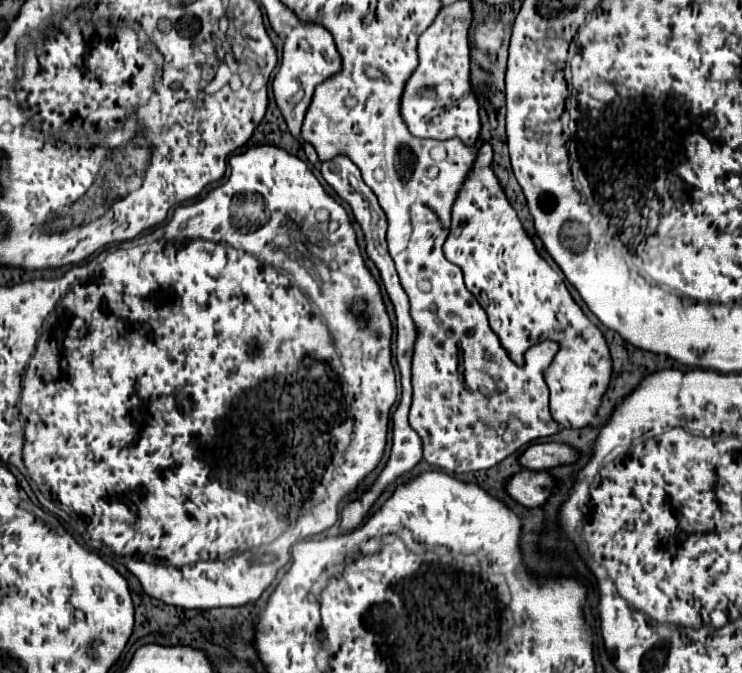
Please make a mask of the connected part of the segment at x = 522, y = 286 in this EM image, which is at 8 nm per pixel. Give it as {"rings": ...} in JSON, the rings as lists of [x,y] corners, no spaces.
{"rings":[[[481,145],[475,165],[477,177],[471,177],[465,185],[461,185],[461,193],[457,193],[457,201],[453,203],[451,231],[443,245],[443,253],[451,263],[469,269],[469,277],[485,277],[485,311],[489,315],[489,325],[499,335],[501,345],[517,365],[525,363],[524,355],[531,345],[545,339],[561,341],[557,357],[545,370],[545,381],[550,392],[549,408],[553,419],[561,427],[581,429],[593,419],[609,385],[609,349],[603,333],[575,303],[563,279],[555,273],[555,269],[551,269],[553,267],[547,265],[541,253],[537,253],[491,171],[491,159],[493,147]]]}

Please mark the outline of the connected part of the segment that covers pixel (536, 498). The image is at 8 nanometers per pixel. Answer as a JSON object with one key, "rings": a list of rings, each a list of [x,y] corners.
{"rings":[[[521,471],[507,479],[505,491],[507,495],[523,507],[539,507],[547,501],[553,489],[553,477],[547,473]]]}

